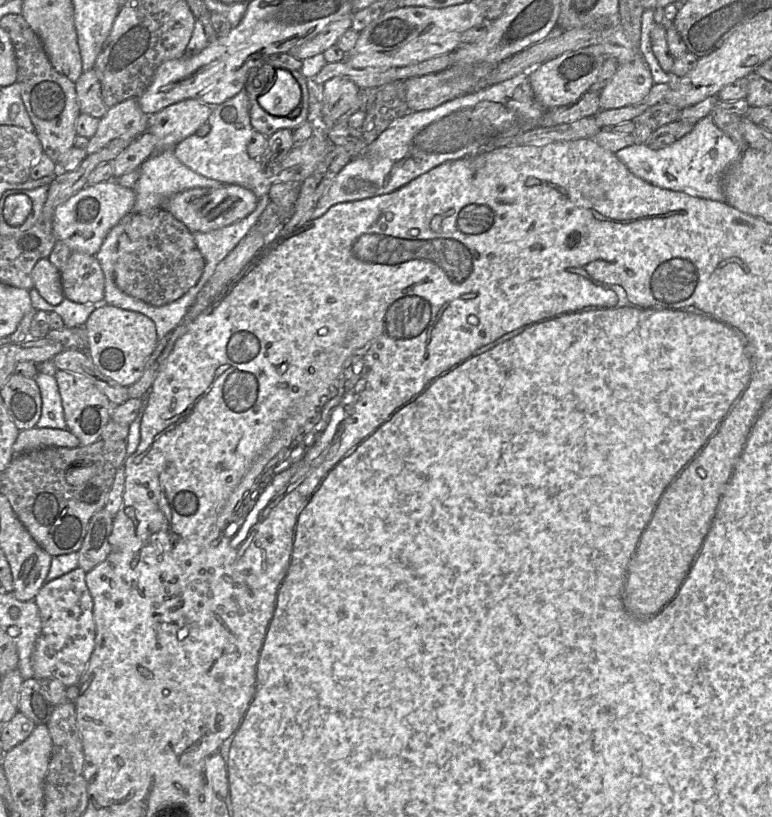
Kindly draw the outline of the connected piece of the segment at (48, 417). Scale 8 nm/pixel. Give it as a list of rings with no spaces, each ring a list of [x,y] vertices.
[[[38,372],[34,379],[42,398],[42,412],[36,427],[67,429],[62,398],[55,376]]]

